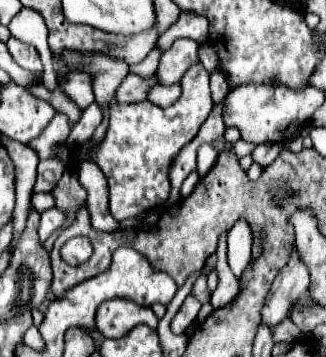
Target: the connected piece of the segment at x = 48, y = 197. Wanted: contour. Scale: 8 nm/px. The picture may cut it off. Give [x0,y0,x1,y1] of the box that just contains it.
[32,194,54,212]

